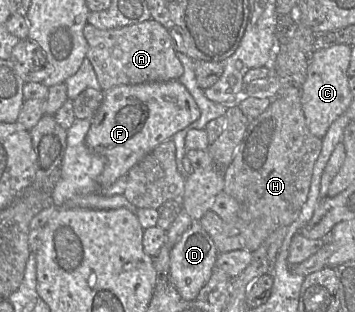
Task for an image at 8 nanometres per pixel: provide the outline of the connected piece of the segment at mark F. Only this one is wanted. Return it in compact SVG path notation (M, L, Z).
M178 80L119 85L104 91L103 101L85 138L86 145L106 160L97 183L109 187L126 176L148 153L198 120L200 114L194 98Z

